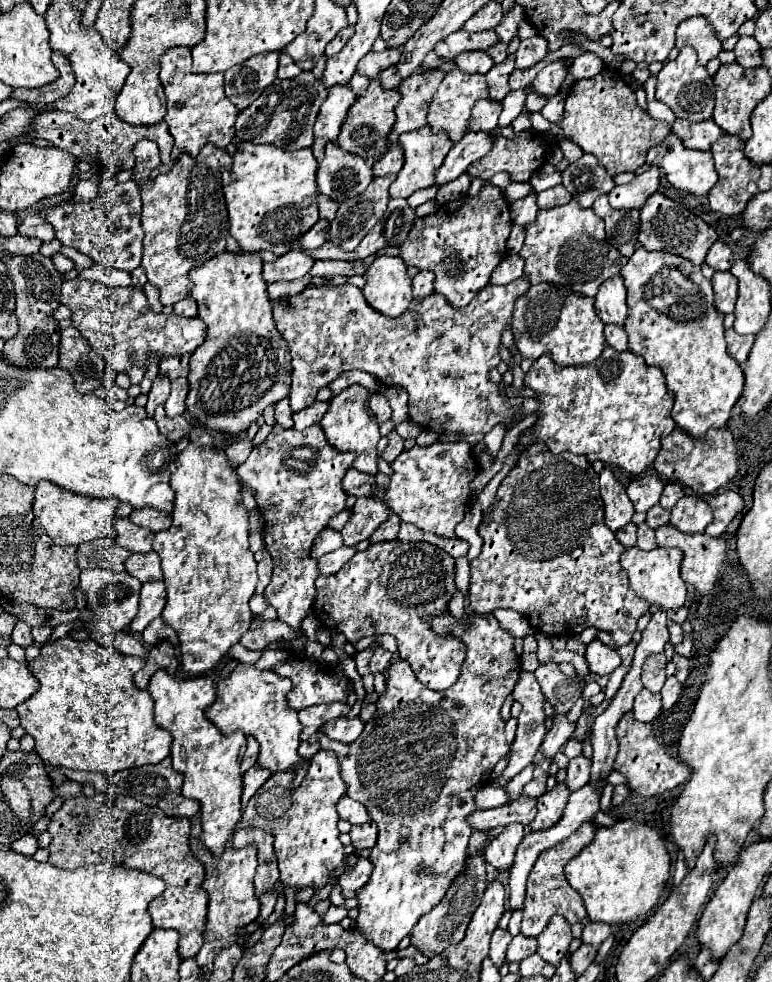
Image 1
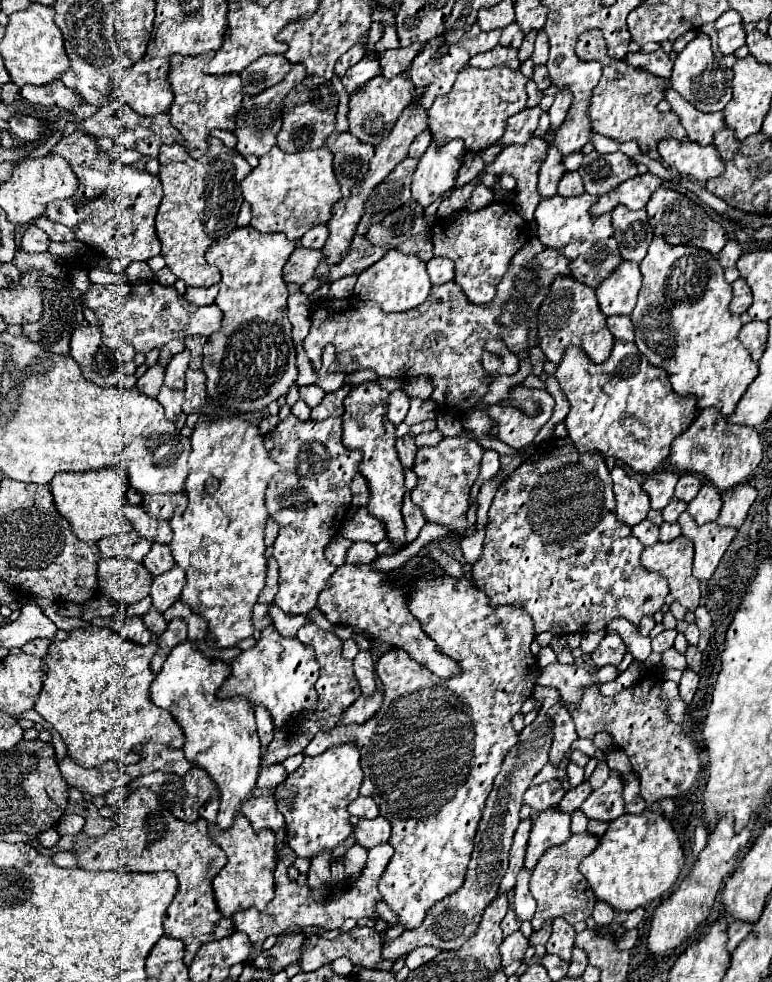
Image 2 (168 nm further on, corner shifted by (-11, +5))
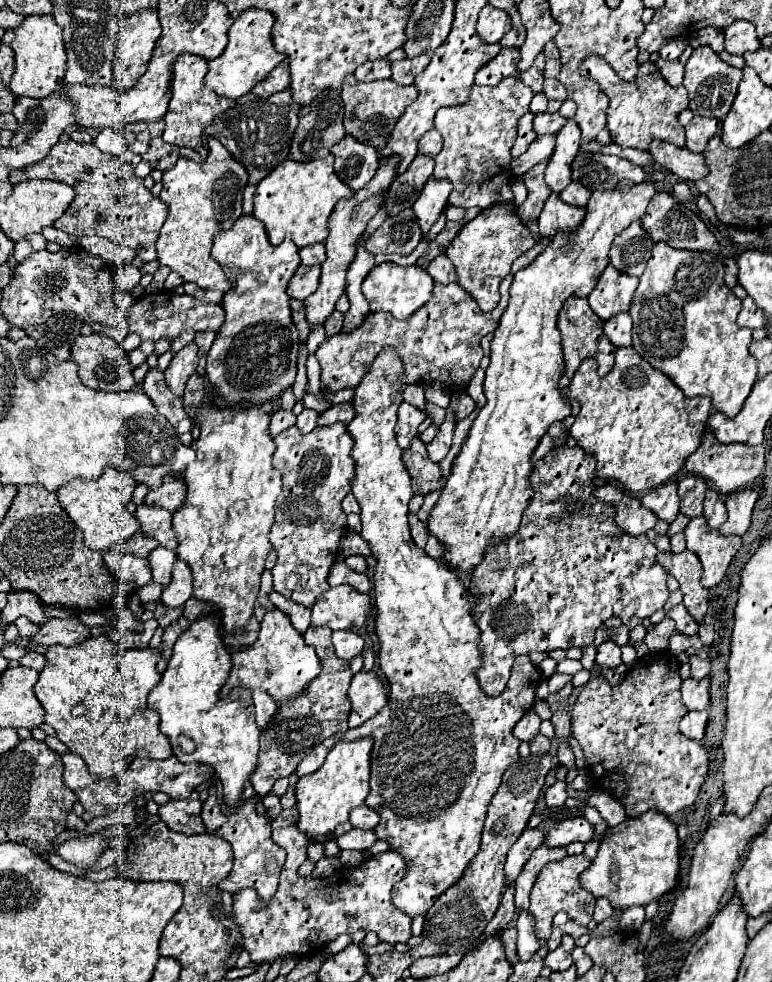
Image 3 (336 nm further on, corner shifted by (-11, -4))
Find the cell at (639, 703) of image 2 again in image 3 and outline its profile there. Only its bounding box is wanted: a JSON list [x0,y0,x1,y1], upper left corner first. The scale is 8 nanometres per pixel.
[570,652,708,818]

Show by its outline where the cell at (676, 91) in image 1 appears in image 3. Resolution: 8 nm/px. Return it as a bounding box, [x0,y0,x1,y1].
[682,46,742,120]

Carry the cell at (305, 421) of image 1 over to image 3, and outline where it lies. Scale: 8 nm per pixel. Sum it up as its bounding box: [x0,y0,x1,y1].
[318,402,354,426]

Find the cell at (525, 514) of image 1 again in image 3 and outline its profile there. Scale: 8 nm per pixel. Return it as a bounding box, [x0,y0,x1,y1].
[470,446,670,696]

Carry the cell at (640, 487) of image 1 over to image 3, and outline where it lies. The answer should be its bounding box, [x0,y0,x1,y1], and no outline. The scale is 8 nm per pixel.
[642,482,680,522]

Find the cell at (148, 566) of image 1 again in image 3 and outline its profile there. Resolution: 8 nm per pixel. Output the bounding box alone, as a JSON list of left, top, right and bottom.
[148,546,176,586]

